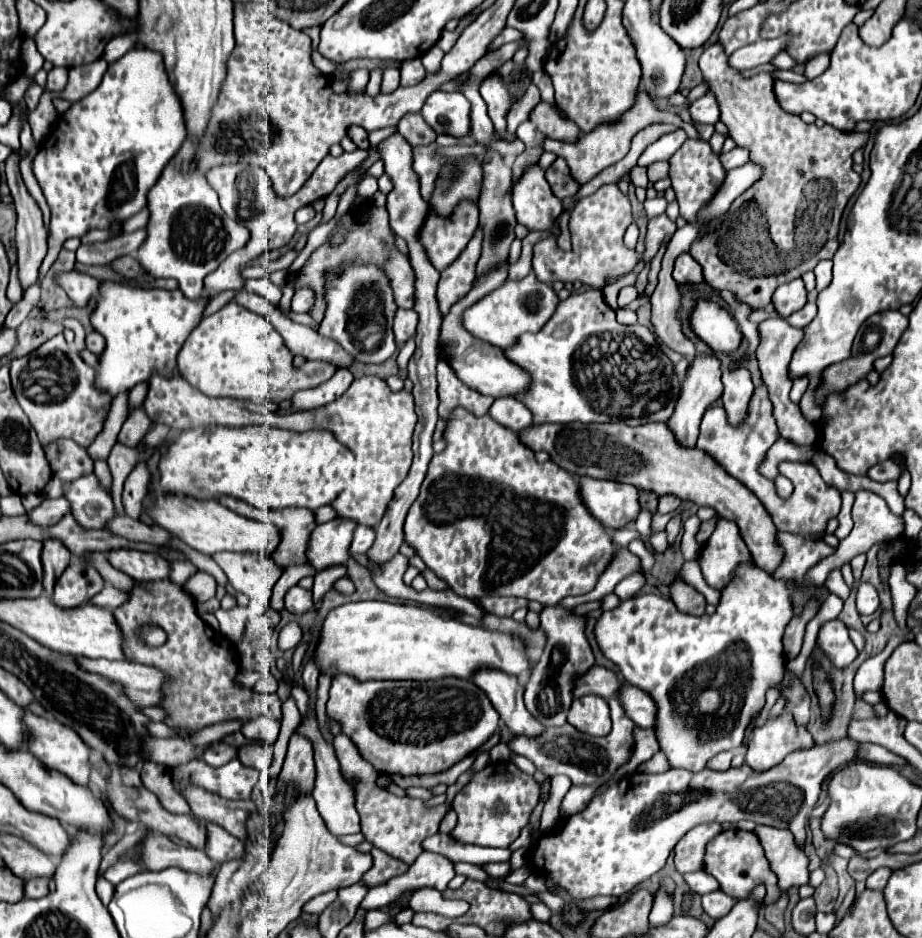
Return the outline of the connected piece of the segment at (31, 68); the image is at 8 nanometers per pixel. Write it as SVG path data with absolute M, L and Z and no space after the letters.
M25 39L23 41L23 65L25 65L25 75L35 75L41 65L43 65L43 59L41 59L41 53L35 49L35 41L33 39Z

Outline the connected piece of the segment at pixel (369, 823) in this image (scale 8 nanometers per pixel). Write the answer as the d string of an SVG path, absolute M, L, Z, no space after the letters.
M337 735L333 739L333 747L335 747L337 759L341 763L343 777L347 781L357 779L357 783L353 783L353 787L355 787L355 793L357 793L357 811L359 811L359 817L361 817L363 837L373 847L377 847L377 849L385 851L387 855L411 865L423 853L421 843L425 841L425 837L439 833L439 825L441 825L443 817L447 815L447 811L451 809L451 805L441 803L441 805L435 805L435 807L427 807L423 799L397 797L397 795L393 795L385 789L379 789L375 779L373 779L373 765L361 757L357 747L345 735Z

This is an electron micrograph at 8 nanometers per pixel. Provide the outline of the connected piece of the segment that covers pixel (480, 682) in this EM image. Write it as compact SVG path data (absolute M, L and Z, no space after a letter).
M483 669L483 673L475 673L473 683L487 693L501 721L515 737L521 735L535 739L545 731L545 727L539 725L531 713L527 713L523 705L523 687L515 677L507 677L507 673L495 673L495 669Z

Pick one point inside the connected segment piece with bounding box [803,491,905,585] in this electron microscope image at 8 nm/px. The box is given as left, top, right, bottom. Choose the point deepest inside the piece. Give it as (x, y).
(874, 522)

